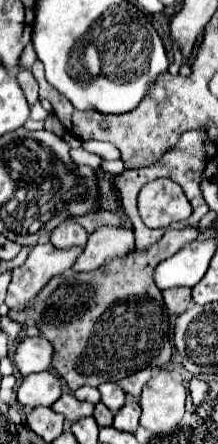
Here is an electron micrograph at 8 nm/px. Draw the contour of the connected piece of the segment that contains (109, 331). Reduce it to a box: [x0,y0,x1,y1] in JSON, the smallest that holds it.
[16,228,202,392]

